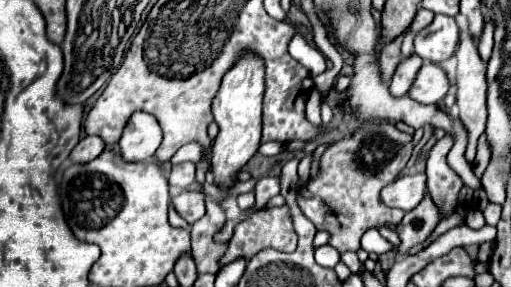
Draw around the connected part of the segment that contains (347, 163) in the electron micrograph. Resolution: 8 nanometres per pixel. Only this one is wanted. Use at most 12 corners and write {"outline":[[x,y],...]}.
{"outline":[[362,123],[324,151],[298,205],[332,247],[400,223],[380,191],[406,167],[412,135]]}

